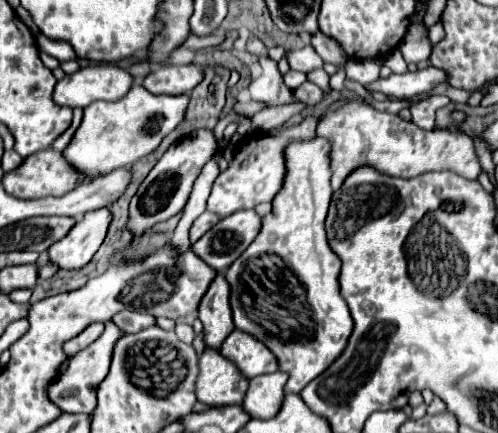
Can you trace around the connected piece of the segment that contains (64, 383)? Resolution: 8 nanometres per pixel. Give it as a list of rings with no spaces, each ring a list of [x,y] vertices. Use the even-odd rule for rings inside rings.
[[[106,322],[104,334],[96,342],[92,342],[92,346],[84,348],[76,356],[66,358],[64,364],[60,366],[60,372],[56,374],[56,380],[52,380],[52,384],[48,386],[48,398],[52,400],[52,404],[56,404],[66,414],[88,414],[90,416],[96,408],[98,384],[108,374],[112,348],[120,336],[122,336],[122,332],[118,330],[118,326],[114,326],[112,322]]]

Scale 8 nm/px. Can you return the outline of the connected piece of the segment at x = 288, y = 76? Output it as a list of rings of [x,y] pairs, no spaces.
[[[288,70],[288,72],[284,74],[284,82],[286,82],[286,86],[288,86],[290,90],[294,90],[294,88],[298,88],[302,82],[306,82],[306,74],[296,72],[296,70]]]

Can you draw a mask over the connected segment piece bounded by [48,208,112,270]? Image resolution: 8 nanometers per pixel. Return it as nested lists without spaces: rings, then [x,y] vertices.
[[[108,208],[88,212],[76,224],[76,228],[66,234],[66,238],[48,248],[50,262],[60,266],[62,270],[76,270],[88,264],[100,248],[110,220],[112,216]]]

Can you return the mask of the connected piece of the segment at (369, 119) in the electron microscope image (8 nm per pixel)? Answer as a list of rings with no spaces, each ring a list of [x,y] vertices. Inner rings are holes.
[[[346,102],[340,110],[322,116],[316,134],[330,140],[332,146],[330,170],[334,190],[338,190],[344,178],[362,164],[372,164],[380,172],[400,178],[414,178],[430,170],[452,170],[464,178],[476,180],[482,170],[468,134],[452,134],[446,130],[428,132],[414,122],[406,122],[388,112],[378,112],[376,108],[358,102]]]

